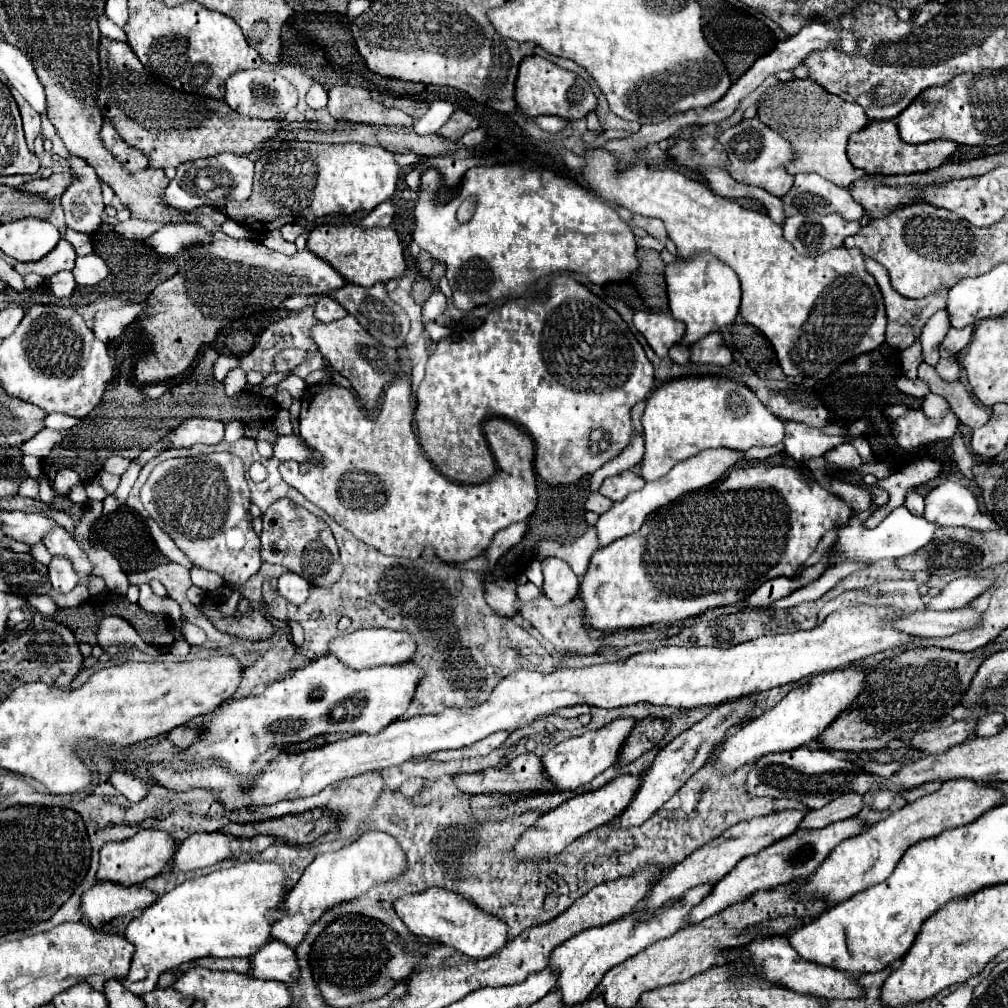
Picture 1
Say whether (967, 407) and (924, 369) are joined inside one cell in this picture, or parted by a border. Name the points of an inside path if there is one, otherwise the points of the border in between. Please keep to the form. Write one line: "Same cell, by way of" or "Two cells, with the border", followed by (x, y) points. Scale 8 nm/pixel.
Same cell, by way of (953, 393)

